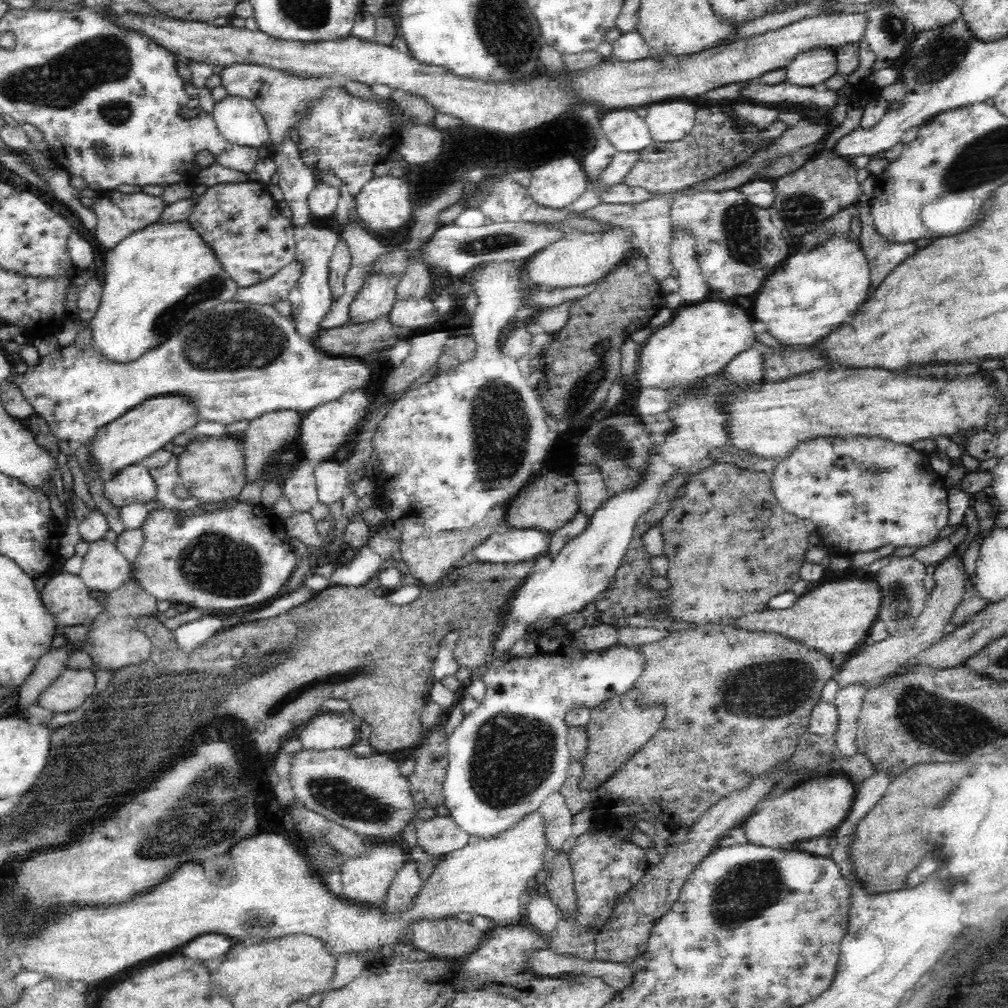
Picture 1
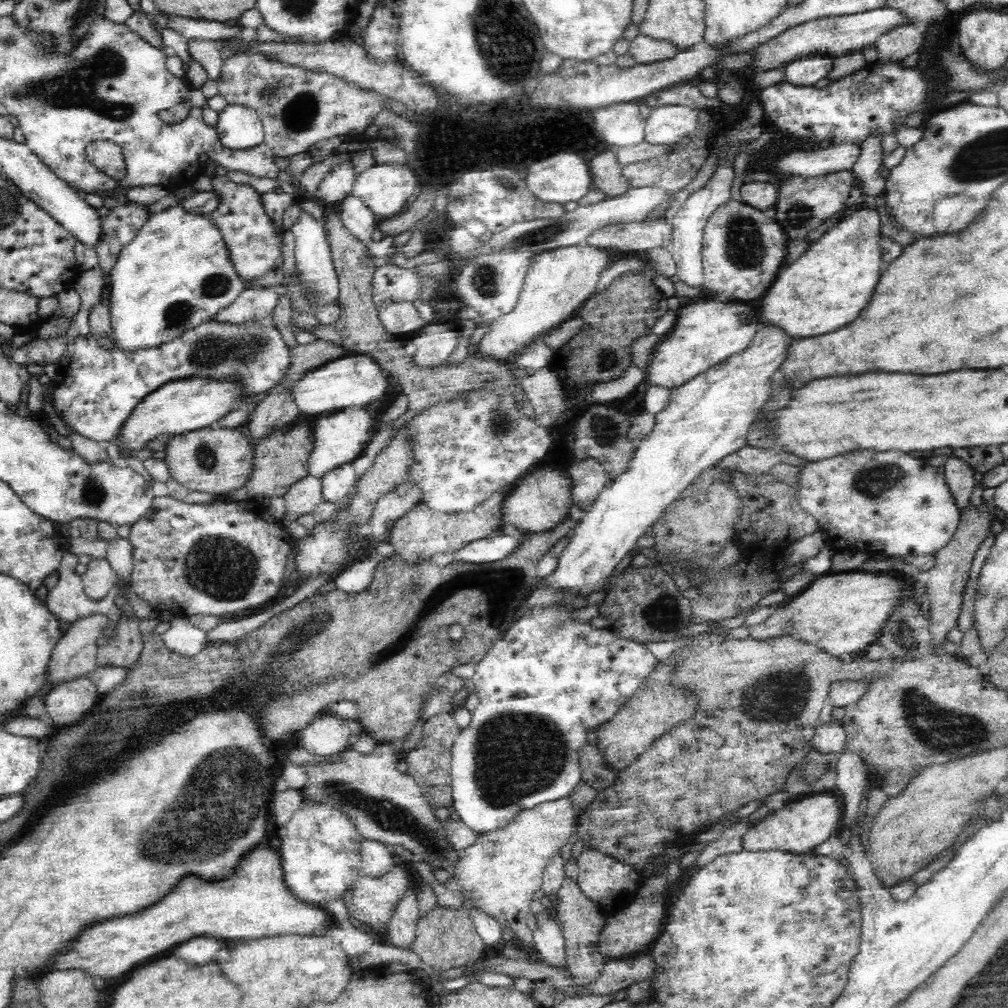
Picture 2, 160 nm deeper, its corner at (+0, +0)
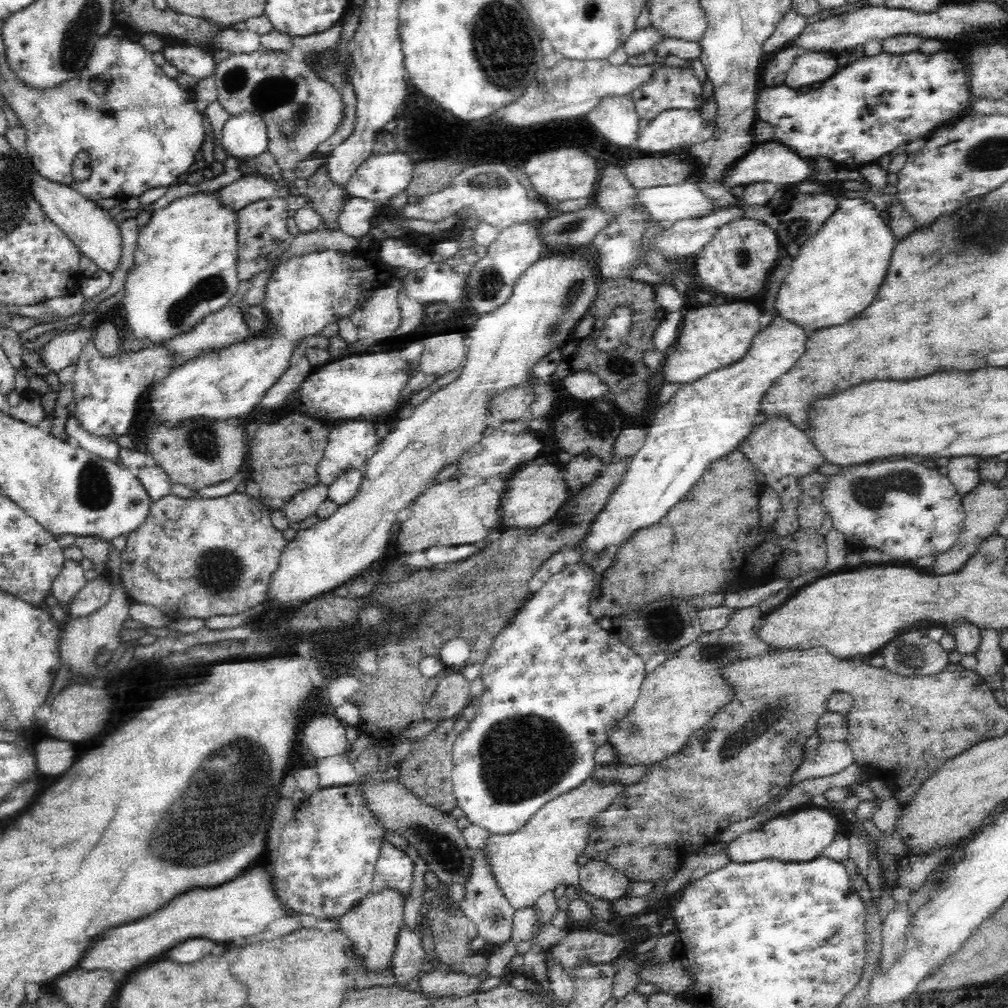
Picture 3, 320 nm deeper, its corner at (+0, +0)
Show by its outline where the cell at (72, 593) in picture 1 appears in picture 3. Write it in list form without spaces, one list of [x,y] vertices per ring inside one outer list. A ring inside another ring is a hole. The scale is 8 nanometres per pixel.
[[[66,560],[61,572],[56,576],[51,588],[51,594],[66,608],[73,596],[86,584],[84,569],[73,560]]]

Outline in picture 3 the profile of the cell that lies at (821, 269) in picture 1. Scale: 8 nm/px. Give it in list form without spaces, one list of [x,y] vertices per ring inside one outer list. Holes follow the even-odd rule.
[[[846,197],[839,199],[837,203],[838,208],[833,216],[804,243],[798,256],[793,258],[790,274],[780,286],[780,294],[776,298],[775,308],[779,316],[788,318],[788,321],[810,332],[844,324],[858,316],[866,306],[870,306],[874,298],[872,292],[880,290],[897,243],[885,214],[876,209],[870,201]]]

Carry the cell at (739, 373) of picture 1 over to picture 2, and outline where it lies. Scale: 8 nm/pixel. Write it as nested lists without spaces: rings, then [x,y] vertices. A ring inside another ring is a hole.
[[[763,323],[763,327],[754,335],[753,342],[746,350],[734,354],[721,364],[706,370],[706,373],[692,378],[690,382],[672,389],[666,408],[655,416],[654,428],[648,436],[640,440],[633,452],[628,472],[614,478],[602,489],[590,510],[584,513],[572,530],[573,535],[562,551],[562,556],[558,558],[558,568],[546,576],[546,588],[560,586],[566,590],[574,590],[582,596],[599,591],[608,576],[613,576],[624,565],[638,538],[649,530],[670,504],[682,496],[686,488],[694,484],[702,472],[714,467],[724,456],[746,445],[749,428],[770,398],[771,377],[787,358],[788,347],[793,341],[782,328]]]

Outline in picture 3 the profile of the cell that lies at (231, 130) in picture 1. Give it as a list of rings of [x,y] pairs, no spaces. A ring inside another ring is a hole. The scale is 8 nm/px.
[[[253,111],[229,115],[222,129],[222,146],[227,155],[254,158],[268,150],[265,120]]]

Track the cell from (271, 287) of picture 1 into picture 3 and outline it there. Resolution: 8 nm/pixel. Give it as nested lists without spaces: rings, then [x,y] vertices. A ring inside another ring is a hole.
[[[226,305],[204,317],[188,333],[179,334],[160,346],[177,350],[185,360],[193,360],[202,350],[222,349],[230,344],[238,344],[250,338],[242,311],[242,306]]]

